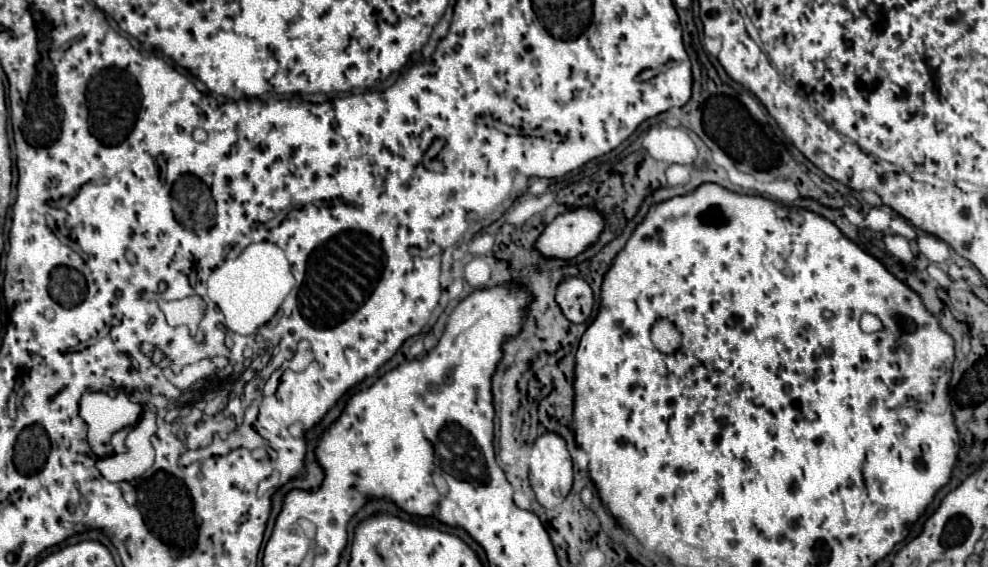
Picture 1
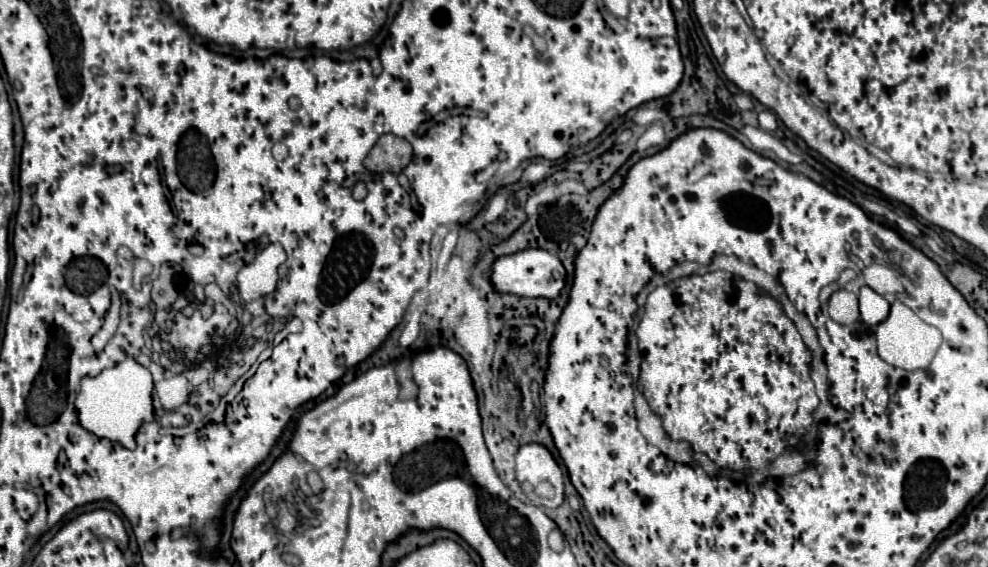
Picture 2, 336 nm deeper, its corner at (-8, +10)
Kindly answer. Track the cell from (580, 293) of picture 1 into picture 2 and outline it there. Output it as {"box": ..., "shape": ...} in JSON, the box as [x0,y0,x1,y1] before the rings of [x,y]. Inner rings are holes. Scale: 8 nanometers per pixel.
{"box":[491,249,567,299],"shape":[[[525,249],[513,255],[499,257],[493,265],[491,281],[499,293],[513,293],[521,297],[545,297],[545,299],[557,299],[561,289],[565,287],[567,271],[561,265],[559,257],[553,257],[553,253],[545,249]]]}

